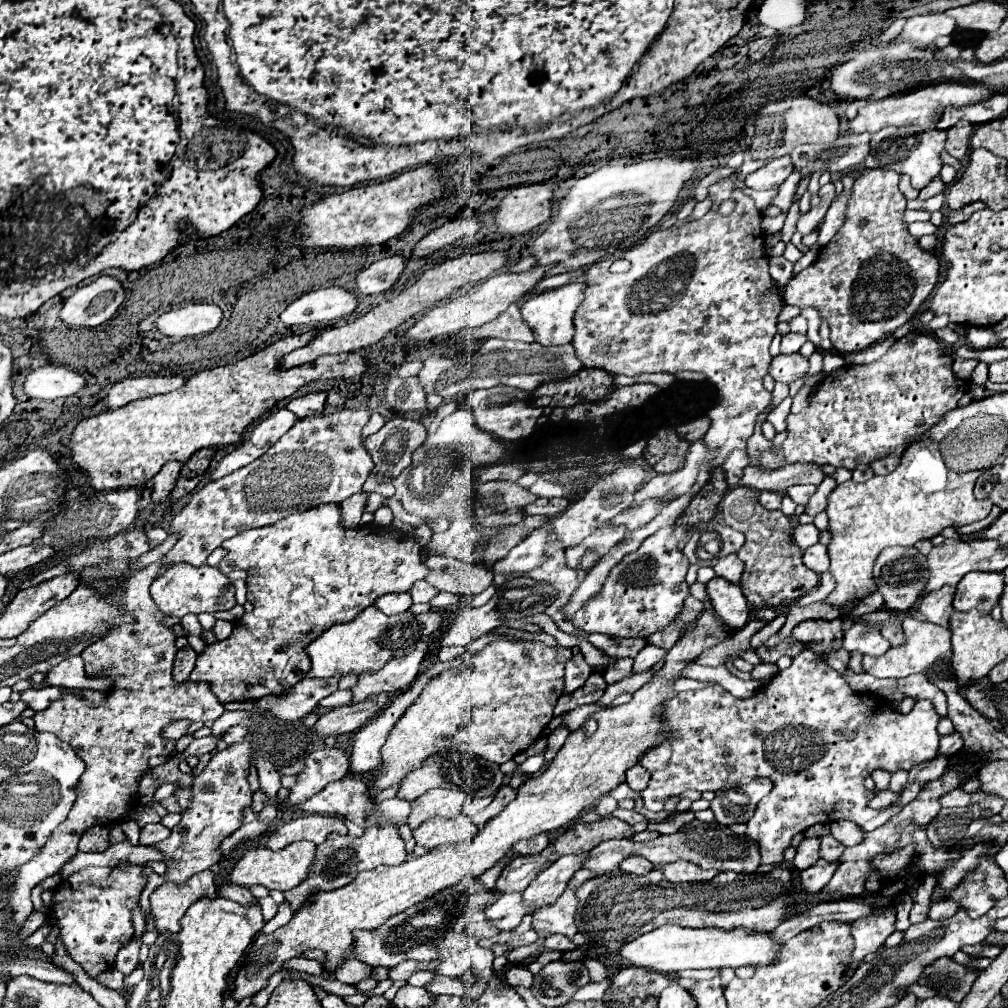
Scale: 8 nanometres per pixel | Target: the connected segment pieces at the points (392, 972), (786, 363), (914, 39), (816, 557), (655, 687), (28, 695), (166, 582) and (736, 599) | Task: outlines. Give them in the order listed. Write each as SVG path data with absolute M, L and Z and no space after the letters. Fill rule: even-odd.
M413 959L405 960L389 969L389 978L398 982L408 980L415 972L418 972L419 970L434 970L438 964L440 964L440 960L432 960L432 962L417 961Z
M778 354L772 358L768 374L776 380L776 382L784 382L790 384L798 378L804 376L804 372L808 370L808 360L802 354Z
M930 14L930 16L912 16L906 20L904 30L892 42L908 42L912 46L928 46L938 36L948 36L956 30L956 22L946 14Z
M814 544L810 548L804 550L804 564L806 568L814 570L816 574L822 574L828 570L828 552L826 552L826 546L824 544Z
M712 608L700 612L700 616L694 620L692 630L684 632L678 642L666 652L666 664L654 676L654 680L634 692L628 704L592 714L592 718L598 720L598 730L592 736L584 736L582 730L572 732L556 758L548 764L548 768L534 780L526 780L518 788L516 800L512 800L498 816L488 820L488 824L472 840L462 844L442 844L420 858L410 858L402 862L400 866L378 866L374 870L360 872L344 888L318 892L314 896L314 902L310 906L302 906L286 926L272 934L256 936L256 940L246 950L244 960L240 962L234 978L234 988L228 996L236 1002L252 998L268 984L268 978L278 972L290 958L302 956L310 948L324 950L326 962L322 964L322 968L324 974L332 978L346 960L354 958L354 930L380 928L380 924L396 916L396 912L404 912L406 908L424 902L436 892L458 884L464 876L484 874L518 840L532 838L540 832L566 828L584 810L594 808L604 794L608 794L612 788L626 780L624 772L638 762L644 750L660 744L660 740L664 738L664 726L656 716L656 708L662 704L662 700L668 700L676 694L670 688L672 680L676 680L680 670L688 662L692 662L702 650L718 644L728 634L728 628L724 628L720 620L716 620Z
M44 686L44 688L30 688L30 690L24 690L20 694L20 700L22 702L28 702L28 706L32 710L44 710L48 708L48 704L52 700L56 700L56 696L60 696L60 688L58 686Z
M174 564L174 566L170 566L160 578L156 578L152 582L150 594L162 614L176 616L176 618L182 618L186 614L202 614L202 612L216 614L220 610L230 610L236 604L234 592L232 592L232 582L218 568L208 566L208 564L202 564L202 566Z
M716 576L706 584L706 588L708 600L722 624L730 630L740 630L750 618L750 608L740 592L740 586Z

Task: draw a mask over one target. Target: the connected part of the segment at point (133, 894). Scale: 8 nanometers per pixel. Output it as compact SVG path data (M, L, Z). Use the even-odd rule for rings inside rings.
M140 866L86 868L58 884L52 898L52 920L60 926L60 938L68 954L92 978L108 972L116 962L118 950L134 938L130 916L144 884L146 876Z

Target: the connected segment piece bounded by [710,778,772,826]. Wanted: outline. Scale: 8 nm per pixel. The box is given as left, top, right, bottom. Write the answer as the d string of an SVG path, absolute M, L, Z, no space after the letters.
M754 778L750 784L742 788L730 788L716 792L716 798L710 804L710 810L716 816L718 824L734 824L734 822L748 822L756 804L772 792L772 782L766 778Z

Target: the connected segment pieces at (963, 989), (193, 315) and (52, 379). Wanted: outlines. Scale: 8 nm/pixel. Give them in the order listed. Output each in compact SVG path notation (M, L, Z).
M948 958L948 960L936 960L936 964L924 968L918 984L930 986L940 996L948 996L954 1002L962 1002L976 978L978 978L978 970L966 968L954 962L952 958Z
M186 304L182 308L164 312L154 326L164 336L198 336L212 332L222 320L222 310L216 304Z
M42 366L26 374L24 392L38 400L56 400L72 396L84 386L84 378L64 366Z

